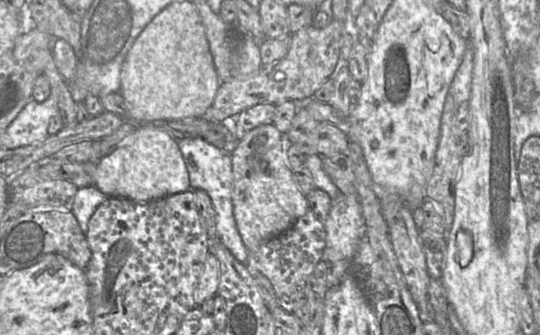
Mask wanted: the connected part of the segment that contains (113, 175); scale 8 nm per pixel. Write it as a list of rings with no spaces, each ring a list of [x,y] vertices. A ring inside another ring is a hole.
[[[142,124],[97,162],[95,186],[108,197],[151,202],[191,189],[189,173],[178,140],[153,124]]]

